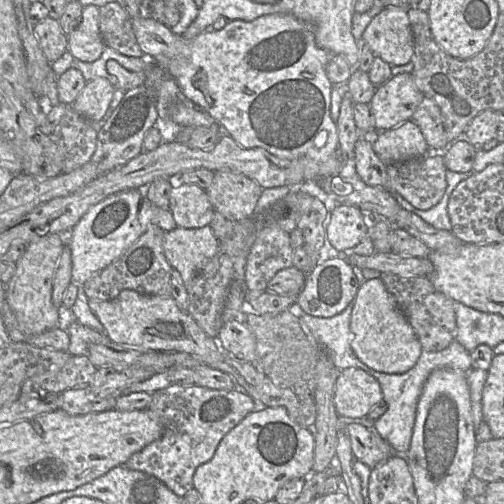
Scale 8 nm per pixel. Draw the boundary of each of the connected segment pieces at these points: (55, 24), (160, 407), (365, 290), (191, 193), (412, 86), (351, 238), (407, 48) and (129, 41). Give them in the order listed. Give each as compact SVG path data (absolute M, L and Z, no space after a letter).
M47 17L34 26L34 33L49 62L59 59L68 50L66 35L58 20Z
M170 384L151 393L147 407L157 415L163 427L162 436L134 453L124 466L156 477L182 498L193 488L196 468L208 462L222 438L257 407L252 396L238 389L215 390L196 384Z
M380 277L361 283L354 299L350 330L351 347L356 356L379 372L405 373L414 367L423 351L414 329Z
M195 184L173 187L168 209L177 226L186 229L209 225L215 212L206 190Z
M411 73L391 76L384 84L377 86L369 102L373 127L384 131L412 119L422 97Z
M337 204L326 224L326 238L338 255L347 255L366 236L369 229L362 211L349 204Z
M387 6L368 24L362 34L362 41L375 57L380 57L391 66L410 63L414 54L414 41L408 17L408 9L400 6Z
M112 1L99 10L99 29L106 46L119 53L142 57L141 51L132 28L132 17L117 2Z

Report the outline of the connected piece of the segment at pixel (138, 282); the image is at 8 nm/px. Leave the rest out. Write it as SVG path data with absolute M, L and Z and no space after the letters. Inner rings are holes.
M150 225L117 260L82 284L88 299L110 300L118 296L122 290L134 290L146 295L171 296L172 266L163 251L165 233L158 226Z

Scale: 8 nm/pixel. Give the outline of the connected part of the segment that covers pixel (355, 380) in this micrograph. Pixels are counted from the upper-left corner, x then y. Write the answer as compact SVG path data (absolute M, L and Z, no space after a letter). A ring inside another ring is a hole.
M360 368L340 370L335 382L335 407L342 420L365 418L383 401L379 381Z

